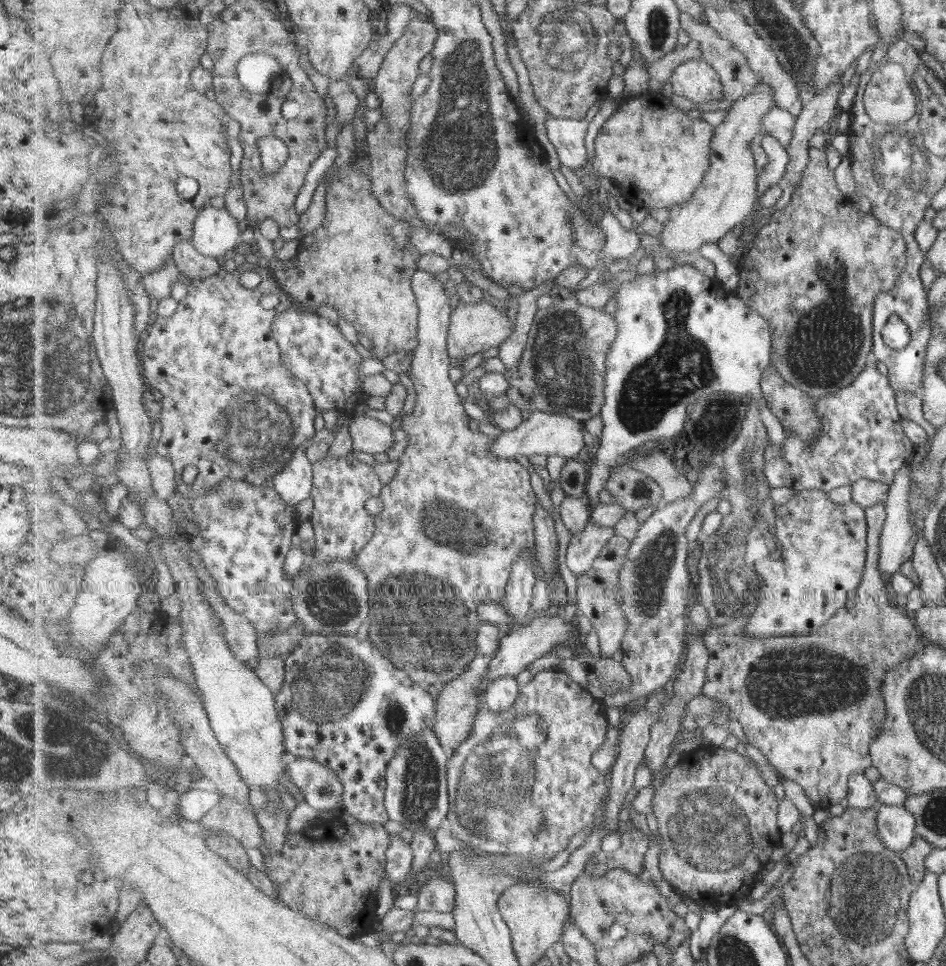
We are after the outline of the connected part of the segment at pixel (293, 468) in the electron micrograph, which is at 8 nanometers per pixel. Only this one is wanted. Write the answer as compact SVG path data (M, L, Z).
M308 440L305 444L301 444L293 460L290 460L289 466L273 478L273 488L293 507L312 496L314 468L309 457L305 455L305 450L310 444Z

